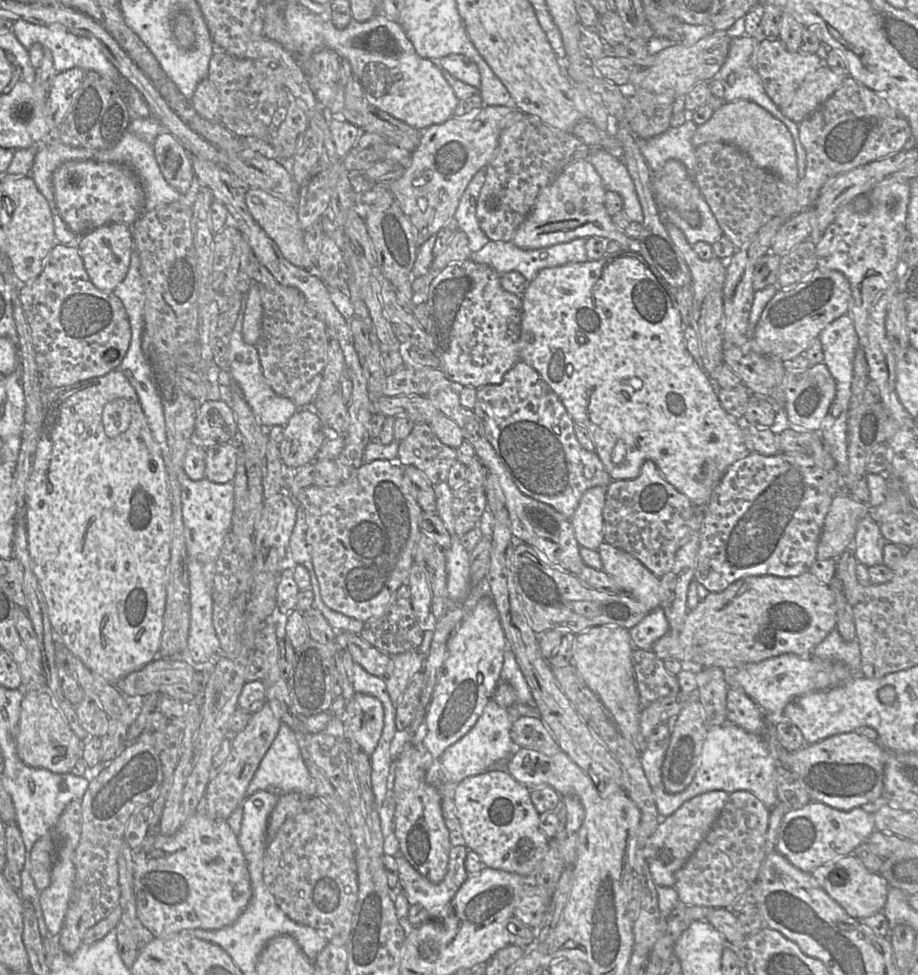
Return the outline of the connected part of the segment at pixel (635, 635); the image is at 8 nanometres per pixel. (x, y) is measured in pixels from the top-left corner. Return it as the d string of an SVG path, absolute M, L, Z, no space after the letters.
M662 608L650 611L644 619L629 630L636 649L651 650L653 644L669 631L669 623Z

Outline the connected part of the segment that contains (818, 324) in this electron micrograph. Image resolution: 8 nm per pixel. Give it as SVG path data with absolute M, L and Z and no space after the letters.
M816 268L795 286L779 290L767 303L749 339L750 347L764 356L791 361L802 355L827 325L848 313L850 300L850 284L841 272Z

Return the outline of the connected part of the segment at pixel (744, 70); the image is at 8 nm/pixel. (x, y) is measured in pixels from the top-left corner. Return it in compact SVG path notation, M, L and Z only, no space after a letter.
M748 35L731 38L727 58L717 73L716 79L719 79L724 86L724 99L726 103L738 100L754 102L768 111L772 116L781 121L790 132L796 150L796 163L799 180L804 178L806 172L806 152L799 139L799 128L797 123L786 118L770 97L767 95L762 80L756 70L756 52L760 39Z

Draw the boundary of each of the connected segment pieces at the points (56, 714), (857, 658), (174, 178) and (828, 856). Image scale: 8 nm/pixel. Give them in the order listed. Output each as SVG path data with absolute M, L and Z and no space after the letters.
M48 687L24 692L17 735L17 753L28 766L68 773L81 757L83 741L69 726Z
M835 628L813 650L811 656L842 663L850 670L851 678L865 678L861 673L861 653L857 640L845 641Z
M165 129L153 142L153 149L164 179L179 193L185 194L195 179L189 153Z
M811 801L799 810L788 811L779 826L775 850L792 865L806 873L852 855L875 831L873 812L868 808L841 811L820 802Z

